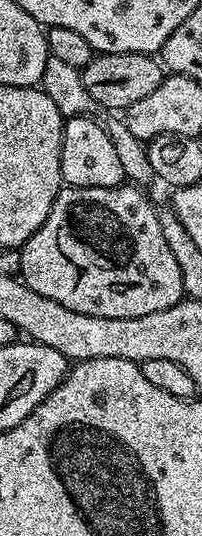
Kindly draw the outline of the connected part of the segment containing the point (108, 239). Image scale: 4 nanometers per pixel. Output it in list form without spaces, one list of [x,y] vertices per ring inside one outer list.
[[[123,183],[116,187],[63,187],[58,190],[56,199],[52,203],[52,211],[48,211],[48,219],[44,219],[41,227],[28,238],[21,247],[22,272],[21,280],[25,281],[32,291],[44,295],[48,299],[56,299],[56,303],[64,303],[68,311],[80,311],[80,315],[96,315],[108,319],[132,319],[140,315],[152,315],[152,311],[164,311],[164,307],[172,307],[177,301],[183,300],[184,292],[181,285],[179,264],[172,255],[171,248],[164,241],[160,227],[159,210],[145,197],[146,193],[130,183]]]

